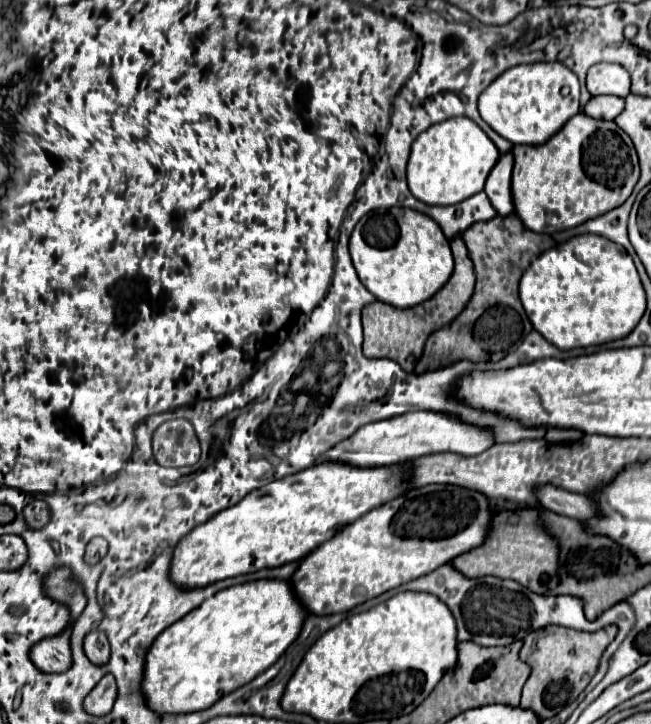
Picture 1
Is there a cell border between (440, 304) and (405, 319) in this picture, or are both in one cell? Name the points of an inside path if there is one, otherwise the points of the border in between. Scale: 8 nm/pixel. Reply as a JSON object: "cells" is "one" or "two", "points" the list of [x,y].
{"cells":"one","points":[[427,325]]}

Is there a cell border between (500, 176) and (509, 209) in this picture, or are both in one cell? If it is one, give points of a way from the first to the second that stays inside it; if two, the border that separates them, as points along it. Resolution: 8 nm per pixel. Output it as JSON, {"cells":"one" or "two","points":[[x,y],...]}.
{"cells":"one","points":[[506,193]]}

